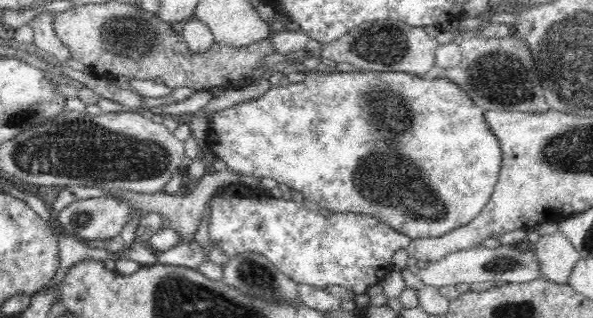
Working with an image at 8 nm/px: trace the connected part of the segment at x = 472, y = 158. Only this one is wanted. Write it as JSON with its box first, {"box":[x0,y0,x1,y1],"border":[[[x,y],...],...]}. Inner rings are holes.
{"box":[207,69,502,240],"border":[[[332,69],[323,73],[310,72],[302,82],[290,83],[286,87],[271,87],[259,98],[247,100],[222,112],[213,112],[207,116],[207,123],[207,143],[211,152],[242,180],[253,182],[262,177],[271,178],[301,192],[306,201],[314,204],[315,209],[326,213],[367,214],[387,223],[397,233],[405,234],[411,240],[441,237],[471,222],[489,202],[502,168],[501,145],[485,123],[485,112],[473,103],[469,95],[447,78],[424,79],[408,72],[334,72]]]}

